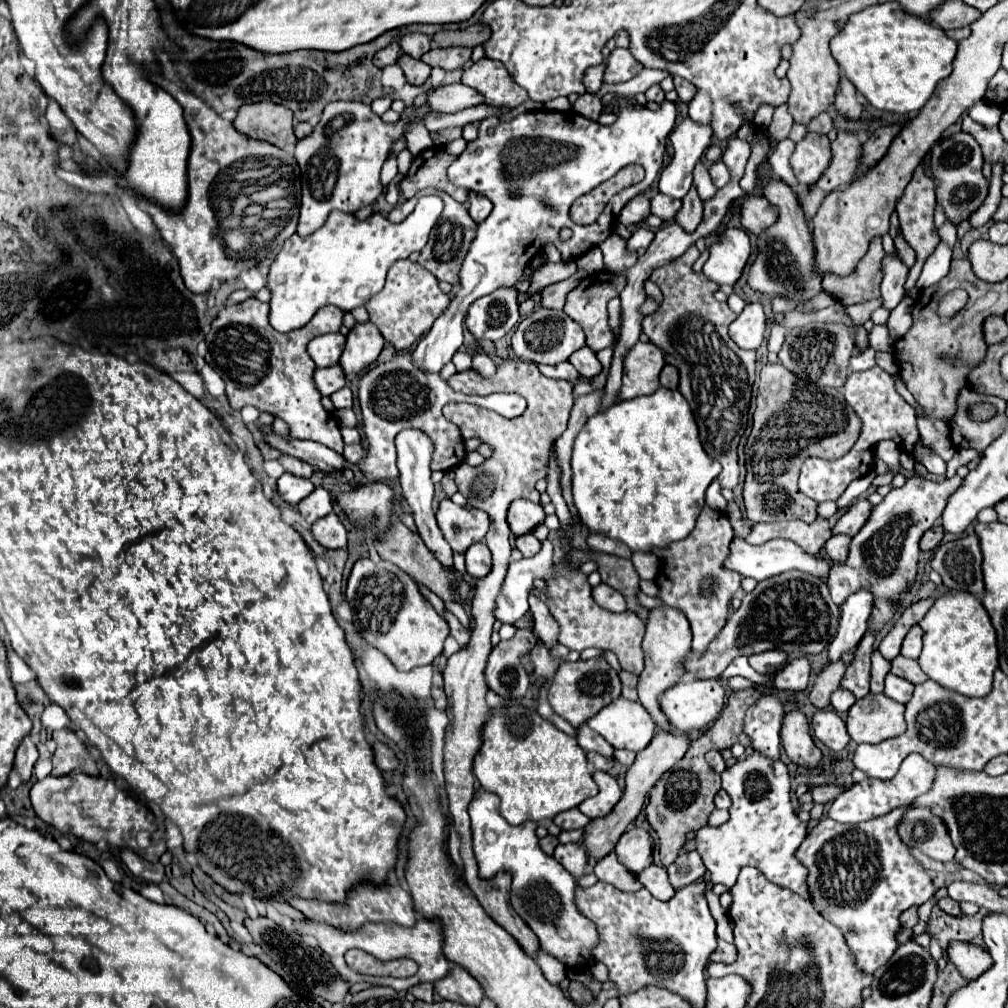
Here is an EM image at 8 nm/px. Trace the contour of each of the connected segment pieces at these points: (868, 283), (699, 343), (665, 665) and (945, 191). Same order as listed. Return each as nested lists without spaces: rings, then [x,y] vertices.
[[[875,237],[869,245],[867,255],[857,263],[853,273],[847,277],[826,274],[822,280],[823,290],[845,305],[853,305],[867,299],[879,299],[879,283],[883,279],[883,257],[885,251],[881,247],[881,237]]]
[[[693,245],[679,259],[653,271],[651,281],[663,291],[663,305],[643,317],[641,325],[649,341],[663,351],[665,361],[679,369],[679,391],[693,409],[701,443],[723,467],[717,479],[721,487],[733,489],[739,481],[737,445],[745,431],[743,413],[749,413],[751,387],[755,381],[755,351],[743,351],[729,337],[727,327],[737,315],[727,303],[713,297],[719,285],[691,269],[697,257],[699,251]]]
[[[666,604],[655,607],[649,611],[649,631],[645,631],[643,639],[643,651],[645,651],[645,669],[639,675],[639,701],[647,709],[647,713],[653,717],[659,729],[671,729],[667,723],[667,717],[659,711],[659,695],[667,691],[671,685],[675,685],[681,675],[683,675],[683,657],[687,655],[687,649],[691,649],[691,631],[689,631],[689,621],[679,609]]]
[[[957,133],[949,139],[941,139],[935,143],[935,147],[929,153],[929,169],[933,171],[935,183],[937,183],[937,199],[941,201],[947,219],[955,225],[967,221],[985,201],[989,183],[981,173],[983,167],[983,155],[979,143],[969,133]]]

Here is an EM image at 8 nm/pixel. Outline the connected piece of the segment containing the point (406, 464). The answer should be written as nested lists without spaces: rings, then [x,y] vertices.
[[[401,431],[395,439],[397,445],[397,467],[399,467],[399,481],[403,487],[403,497],[407,499],[409,507],[413,509],[413,517],[415,517],[415,525],[417,525],[417,533],[423,539],[423,543],[429,547],[429,551],[437,557],[437,561],[453,571],[453,551],[449,547],[449,543],[443,539],[437,521],[435,521],[435,513],[431,511],[431,499],[433,499],[433,481],[431,481],[431,455],[433,455],[433,443],[431,439],[427,439],[427,435],[419,433],[419,431]]]

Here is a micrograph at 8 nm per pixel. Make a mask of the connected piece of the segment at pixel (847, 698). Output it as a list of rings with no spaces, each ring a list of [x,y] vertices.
[[[837,689],[833,695],[831,695],[831,707],[835,709],[835,711],[849,711],[851,709],[851,705],[855,703],[855,697],[851,695],[851,691],[847,691],[847,689]]]

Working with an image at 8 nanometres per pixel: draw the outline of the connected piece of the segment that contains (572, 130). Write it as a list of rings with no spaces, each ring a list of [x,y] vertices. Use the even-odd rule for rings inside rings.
[[[619,97],[621,99],[621,115],[615,119],[613,125],[599,125],[597,121],[585,119],[581,115],[577,115],[575,111],[533,111],[533,113],[525,113],[519,115],[517,119],[509,121],[509,123],[501,123],[497,117],[487,117],[483,119],[483,123],[479,125],[479,137],[477,141],[471,141],[467,145],[467,149],[457,157],[457,161],[449,167],[449,179],[457,185],[457,187],[467,187],[469,191],[481,193],[485,195],[491,203],[493,203],[493,215],[489,215],[479,227],[477,233],[471,241],[471,247],[463,259],[461,271],[459,271],[459,289],[457,293],[451,297],[451,305],[439,315],[439,319],[433,323],[431,331],[417,343],[417,347],[413,349],[413,361],[421,371],[431,371],[431,373],[439,373],[443,369],[445,363],[451,361],[451,357],[459,351],[459,347],[463,345],[463,319],[467,315],[469,305],[495,291],[497,287],[513,287],[517,283],[517,279],[523,275],[523,267],[527,267],[527,263],[531,263],[531,257],[535,257],[543,245],[547,241],[553,241],[555,247],[561,251],[563,261],[575,261],[577,257],[585,255],[591,247],[599,245],[603,239],[607,239],[613,231],[613,225],[621,213],[621,209],[625,207],[627,201],[631,201],[635,195],[643,193],[659,175],[659,169],[663,165],[663,153],[665,153],[665,141],[675,125],[675,103],[671,101],[663,101],[659,105],[657,111],[651,111],[647,107],[637,107],[637,101],[631,97]],[[495,127],[495,133],[489,135],[487,129]],[[629,163],[637,163],[643,165],[645,169],[645,179],[637,185],[631,185],[627,189],[623,189],[623,193],[617,193],[613,197],[613,201],[607,203],[605,211],[601,213],[601,217],[593,223],[593,225],[577,225],[571,221],[569,217],[569,207],[573,205],[573,201],[585,193],[589,193],[593,187],[597,187],[599,183],[611,179],[621,167],[629,165]],[[519,189],[523,195],[519,199],[511,199],[509,191]],[[563,227],[569,227],[575,235],[575,241],[561,241],[559,231]]]

